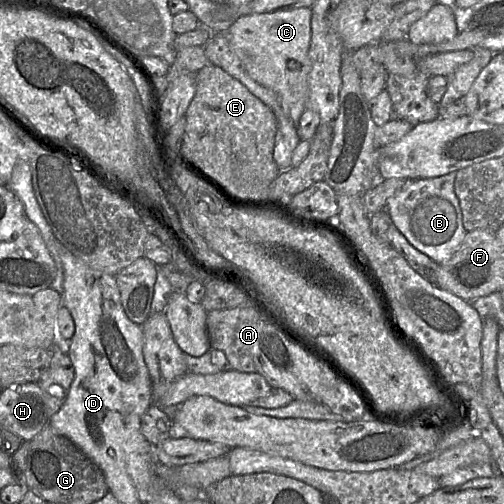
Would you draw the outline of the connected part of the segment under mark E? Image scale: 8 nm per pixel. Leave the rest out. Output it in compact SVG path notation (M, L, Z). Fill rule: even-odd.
M210 63L196 73L196 92L184 117L183 156L200 167L226 193L240 201L272 200L266 196L269 186L280 173L274 160L277 124L275 114L264 102L239 80Z

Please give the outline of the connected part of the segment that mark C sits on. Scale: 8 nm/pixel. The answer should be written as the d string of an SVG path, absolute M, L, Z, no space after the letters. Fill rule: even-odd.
M296 8L290 10L276 10L269 13L249 14L241 16L227 30L227 38L232 50L235 52L249 76L266 88L274 91L279 99L285 114L297 126L309 105L309 74L312 63L309 55L311 43L310 8Z

